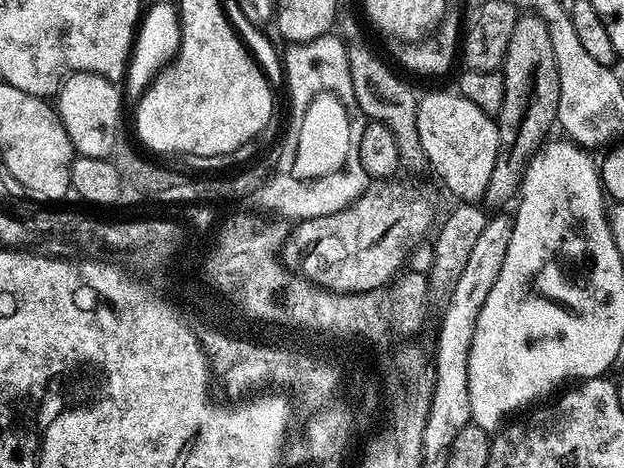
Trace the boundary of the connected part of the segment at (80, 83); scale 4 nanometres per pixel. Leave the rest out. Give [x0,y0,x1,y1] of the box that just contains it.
[57,74,124,158]

